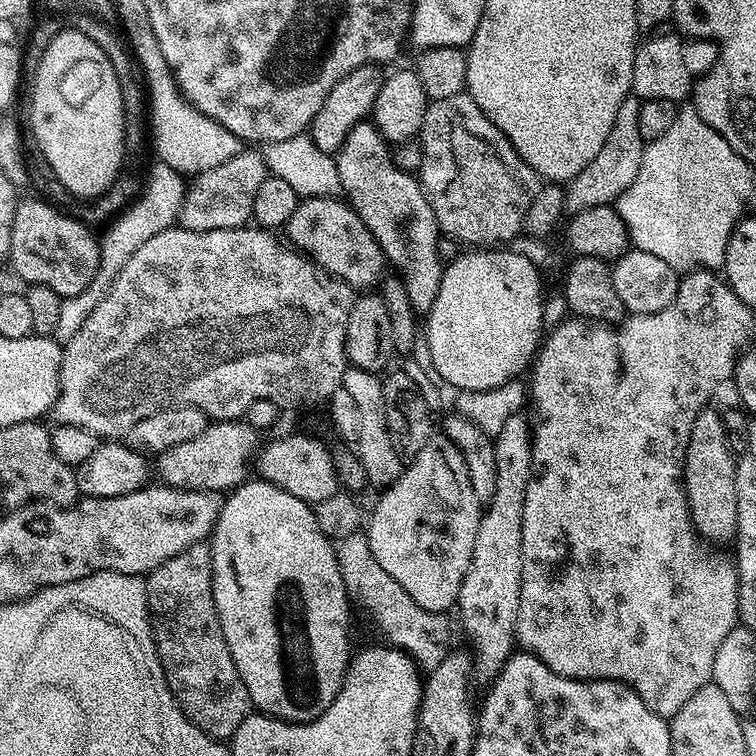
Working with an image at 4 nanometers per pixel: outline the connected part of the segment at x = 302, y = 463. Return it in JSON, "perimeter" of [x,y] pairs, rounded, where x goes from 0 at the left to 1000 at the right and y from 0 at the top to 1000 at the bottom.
{"perimeter":[[[376,577],[345,591],[336,604],[336,624],[340,631],[373,648],[399,659],[399,664],[417,669],[437,659],[447,648],[446,604],[423,582],[413,577]]]}

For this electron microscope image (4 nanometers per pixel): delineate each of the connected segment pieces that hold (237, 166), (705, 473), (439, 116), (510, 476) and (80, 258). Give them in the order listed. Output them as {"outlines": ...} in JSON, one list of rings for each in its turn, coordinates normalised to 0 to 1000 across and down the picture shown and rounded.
{"outlines":[[[[328,198],[317,200],[310,209],[304,209],[304,214],[294,214],[294,220],[283,220],[283,225],[263,229],[255,237],[259,239],[247,245],[235,292],[237,300],[258,307],[324,300],[333,291],[333,274],[341,246],[347,246],[356,230],[348,205],[343,200]]],[[[930,540],[923,553],[918,553],[918,563],[913,563],[913,585],[905,607],[905,647],[922,709],[938,721],[958,722],[974,708],[974,608],[963,589],[958,552],[944,540]]],[[[618,120],[601,124],[601,130],[579,130],[570,134],[558,156],[553,184],[558,193],[558,220],[553,229],[553,237],[574,278],[574,288],[579,288],[579,299],[586,311],[597,313],[614,325],[667,325],[692,308],[696,278],[701,278],[701,267],[706,267],[706,257],[712,257],[712,251],[717,246],[716,234],[710,233],[709,226],[683,202],[680,193],[669,183],[669,177],[664,177],[664,172],[659,172],[659,167],[653,167],[653,161],[648,161],[648,156],[643,156],[643,151],[638,151],[638,146],[632,146],[632,135],[627,135],[627,130],[622,130]]],[[[692,549],[675,553],[664,574],[653,578],[653,607],[659,611],[659,644],[653,659],[639,673],[622,754],[611,770],[606,806],[608,825],[624,851],[627,889],[631,896],[653,897],[677,869],[683,844],[683,819],[690,775],[690,669],[696,643],[704,631],[704,566]]],[[[58,262],[22,263],[19,299],[13,310],[9,343],[33,370],[33,377],[66,378],[71,389],[89,393],[108,388],[132,352],[132,317],[106,291],[89,286]]]]}

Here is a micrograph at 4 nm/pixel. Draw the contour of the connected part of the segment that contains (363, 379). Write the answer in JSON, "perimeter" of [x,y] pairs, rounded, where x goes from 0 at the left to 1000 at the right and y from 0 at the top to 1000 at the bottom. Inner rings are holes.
{"perimeter":[[[462,484],[455,492],[452,512],[463,516],[468,532],[474,532],[474,579],[468,583],[468,602],[483,622],[485,639],[499,640],[507,648],[520,640],[537,618],[536,610],[521,595],[521,585],[516,585],[516,563],[511,558],[511,532],[505,526],[507,501],[496,492],[485,492],[478,487]]]}

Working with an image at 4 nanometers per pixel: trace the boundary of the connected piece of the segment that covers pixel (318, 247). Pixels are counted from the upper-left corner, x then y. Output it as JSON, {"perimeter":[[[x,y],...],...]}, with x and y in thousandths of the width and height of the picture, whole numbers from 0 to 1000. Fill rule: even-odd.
{"perimeter":[[[438,259],[398,263],[378,299],[380,307],[388,328],[401,333],[421,353],[430,354],[437,364],[462,376],[467,384],[496,382],[511,364],[508,333],[495,310],[489,310],[484,294],[479,294],[464,270],[454,263]]]}

